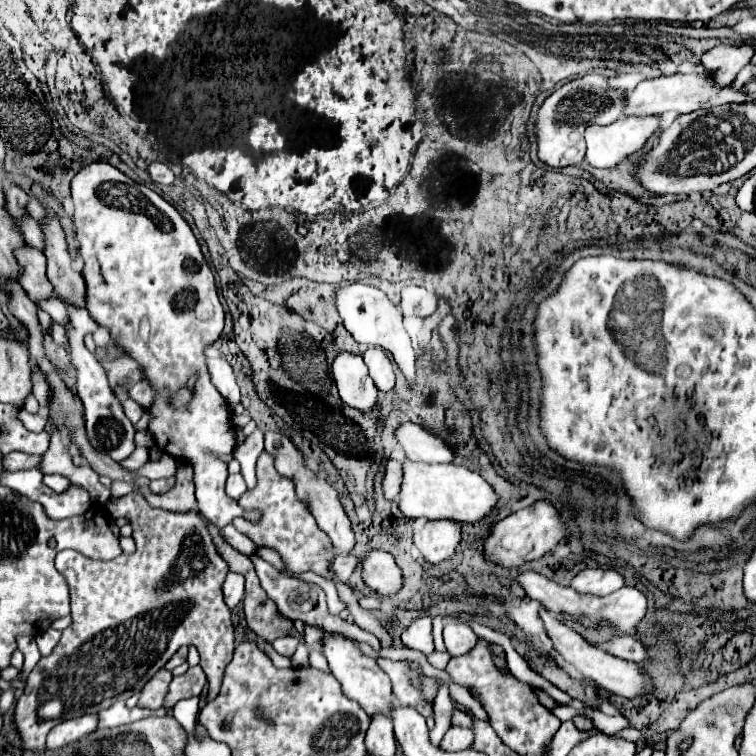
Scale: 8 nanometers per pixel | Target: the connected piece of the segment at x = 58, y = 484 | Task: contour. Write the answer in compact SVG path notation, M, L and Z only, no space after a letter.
M45 475L43 483L49 485L55 493L65 493L69 489L69 481L63 475Z

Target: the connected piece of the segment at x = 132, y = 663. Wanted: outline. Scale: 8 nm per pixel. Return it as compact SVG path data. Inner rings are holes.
M139 491L129 493L129 495L125 495L125 497L117 497L117 499L111 497L111 499L105 503L105 509L107 509L109 519L125 517L125 519L129 521L129 525L131 525L131 529L133 529L133 539L135 539L137 549L135 549L135 553L131 553L131 555L119 555L119 557L115 557L115 559L111 559L111 561L87 559L87 557L83 557L81 553L71 551L71 549L59 551L59 553L57 553L57 557L55 557L55 567L57 567L57 571L65 577L65 581L67 581L67 585L69 585L73 623L63 631L61 641L57 643L57 647L53 649L53 653L51 653L49 657L39 659L39 663L33 667L33 671L31 671L29 677L27 677L25 693L23 693L23 695L19 697L19 701L17 701L15 725L17 725L17 731L19 731L21 739L23 739L23 747L27 747L27 749L45 749L47 733L49 733L57 723L61 723L63 719L81 717L81 715L85 715L85 713L99 713L101 709L111 707L117 699L121 699L121 697L129 699L129 697L133 697L135 693L139 693L139 691L143 689L143 685L145 685L145 683L173 657L173 653L175 653L181 645L195 645L195 647L197 647L197 651L199 651L199 655L201 655L199 664L203 667L202 669L205 675L207 675L207 683L209 683L209 701L219 693L225 667L227 667L227 663L229 663L231 657L233 657L233 649L235 649L233 639L235 639L235 637L233 637L231 611L227 609L227 605L225 605L225 601L223 601L223 593L221 593L221 585L223 585L223 581L225 581L225 577L227 577L227 573L229 573L229 565L227 565L227 561L219 555L219 551L217 551L217 547L215 547L215 543L213 543L213 539L211 539L211 533L209 533L209 529L207 529L207 521L201 517L201 513L199 513L199 511L181 511L181 513L175 513L175 511L155 509L155 507L151 507L151 505L145 501L145 497L143 497ZM51 699L59 699L59 701L63 703L63 713L61 713L61 717L57 717L57 719L41 719L37 711L39 711L39 707L41 707L43 703L47 703L47 701L51 701Z

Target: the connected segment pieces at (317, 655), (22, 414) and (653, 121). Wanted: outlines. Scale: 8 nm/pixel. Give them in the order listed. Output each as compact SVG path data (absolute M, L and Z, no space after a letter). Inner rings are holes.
M311 651L311 655L309 655L309 661L311 661L311 667L315 667L315 669L321 669L321 671L325 671L325 673L329 673L329 665L327 665L327 659L325 659L325 655L321 653L321 651Z
M20 410L18 419L23 425L32 432L40 433L44 430L47 419L41 413L31 414L27 411Z
M621 117L615 123L607 125L607 127L587 127L585 131L585 141L587 141L587 153L585 153L585 161L591 167L615 167L617 163L629 159L637 159L641 157L647 149L655 147L655 141L659 139L659 121L657 117Z

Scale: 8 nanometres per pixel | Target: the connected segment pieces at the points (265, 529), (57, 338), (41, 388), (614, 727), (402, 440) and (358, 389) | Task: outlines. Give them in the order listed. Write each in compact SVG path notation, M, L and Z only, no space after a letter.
M265 451L261 453L261 457L257 461L257 487L253 491L243 493L243 497L239 499L239 505L245 511L253 511L253 509L261 511L263 519L253 523L253 521L239 517L233 521L235 529L241 531L243 535L247 535L259 547L269 547L269 549L277 551L281 561L285 563L285 571L291 571L291 573L315 571L315 573L327 577L327 565L333 559L331 541L329 541L327 533L323 533L317 527L309 509L295 497L293 481L287 477L281 477L275 471L269 453L265 453Z
M54 321L49 330L49 333L52 335L54 341L57 344L61 345L65 350L68 350L69 344L67 343L67 335L63 327L64 326Z
M35 365L33 369L33 395L37 397L43 413L47 411L47 383L41 379L41 373L39 373L39 367Z
M581 709L585 715L589 715L595 723L597 729L601 729L603 733L617 733L623 727L629 727L629 721L623 715L605 715L603 711L593 711L593 709Z
M401 423L395 429L395 439L405 449L405 457L409 461L423 461L423 463L453 463L455 451L443 443L433 433L425 431L413 423Z
M339 351L331 363L331 375L343 403L361 411L369 411L377 405L379 391L367 373L361 353Z

